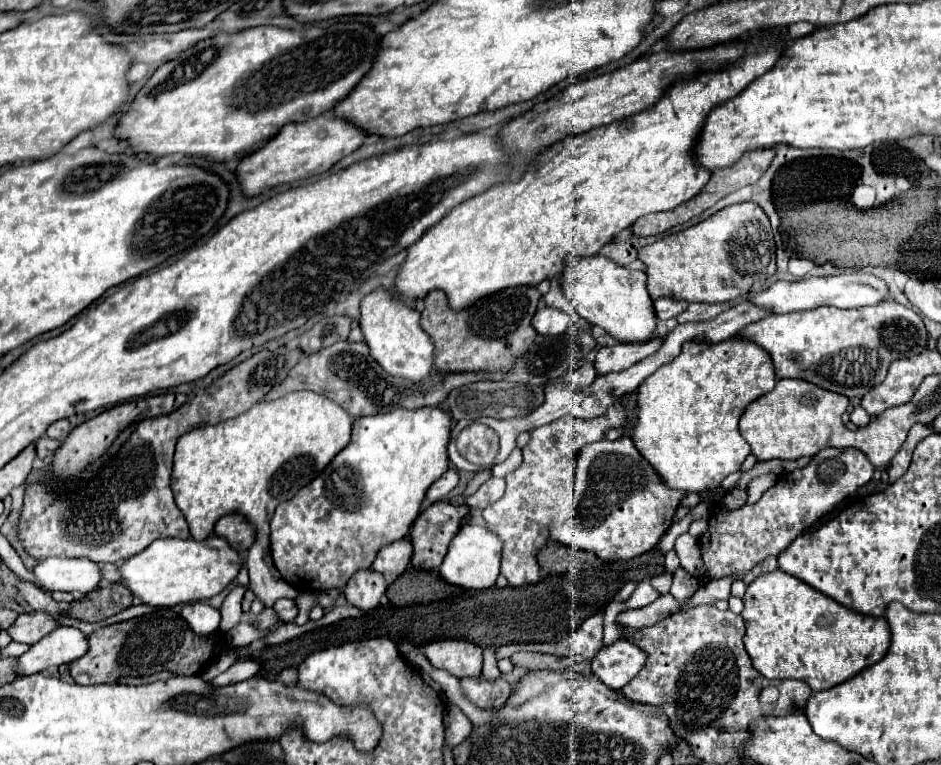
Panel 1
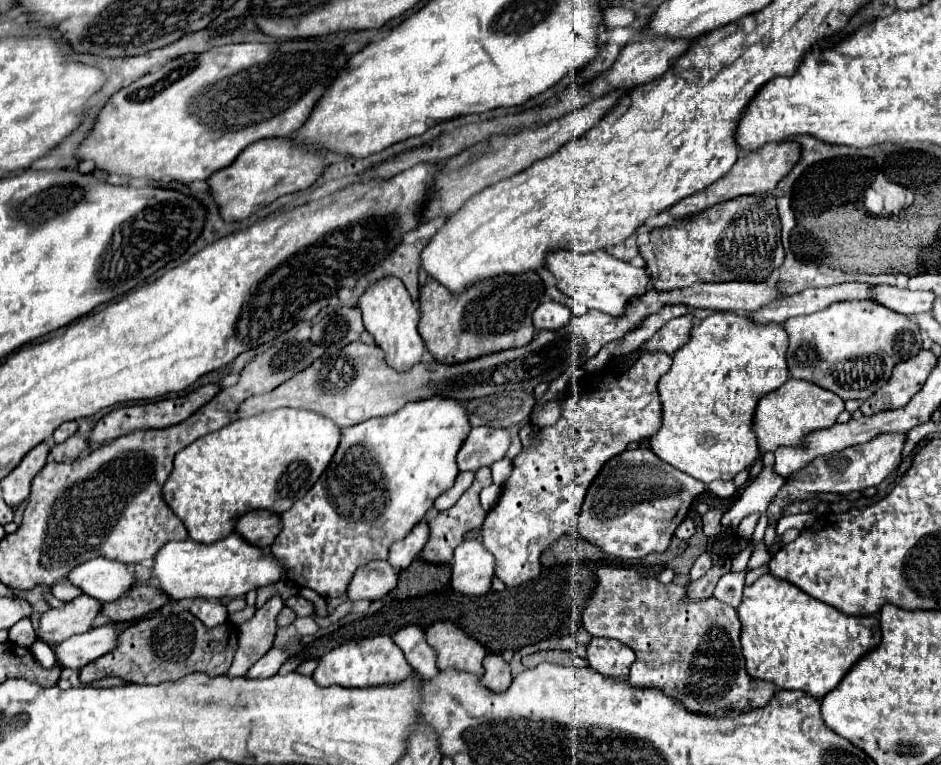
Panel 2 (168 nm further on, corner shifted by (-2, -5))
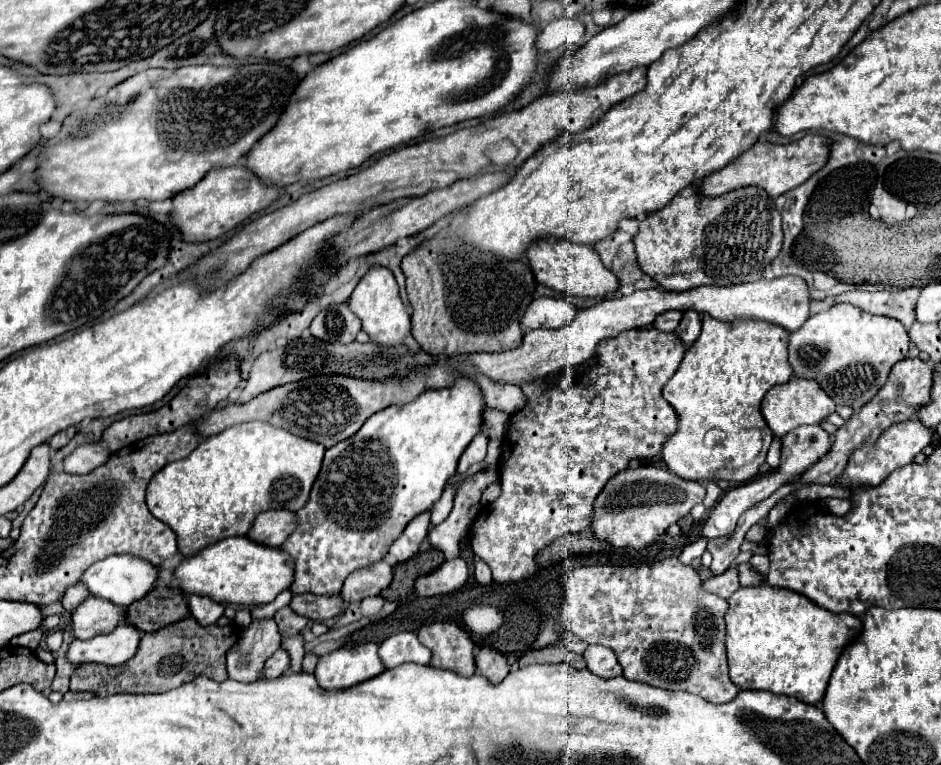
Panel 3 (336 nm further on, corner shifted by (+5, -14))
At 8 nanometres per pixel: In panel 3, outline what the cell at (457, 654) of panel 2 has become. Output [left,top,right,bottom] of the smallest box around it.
[418,622,474,676]

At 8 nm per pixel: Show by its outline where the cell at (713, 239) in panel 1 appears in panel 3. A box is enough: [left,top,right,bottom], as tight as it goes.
[634,186,782,292]

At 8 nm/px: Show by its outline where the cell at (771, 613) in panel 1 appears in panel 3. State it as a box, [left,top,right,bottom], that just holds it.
[726,584,862,704]

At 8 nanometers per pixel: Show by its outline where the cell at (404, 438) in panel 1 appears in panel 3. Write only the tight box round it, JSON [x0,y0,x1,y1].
[280,376,484,594]

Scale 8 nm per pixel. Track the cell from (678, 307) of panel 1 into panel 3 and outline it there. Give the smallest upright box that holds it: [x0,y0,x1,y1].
[654,310,684,332]

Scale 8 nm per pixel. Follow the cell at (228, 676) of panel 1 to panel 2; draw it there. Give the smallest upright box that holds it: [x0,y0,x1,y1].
[245,647,287,679]

